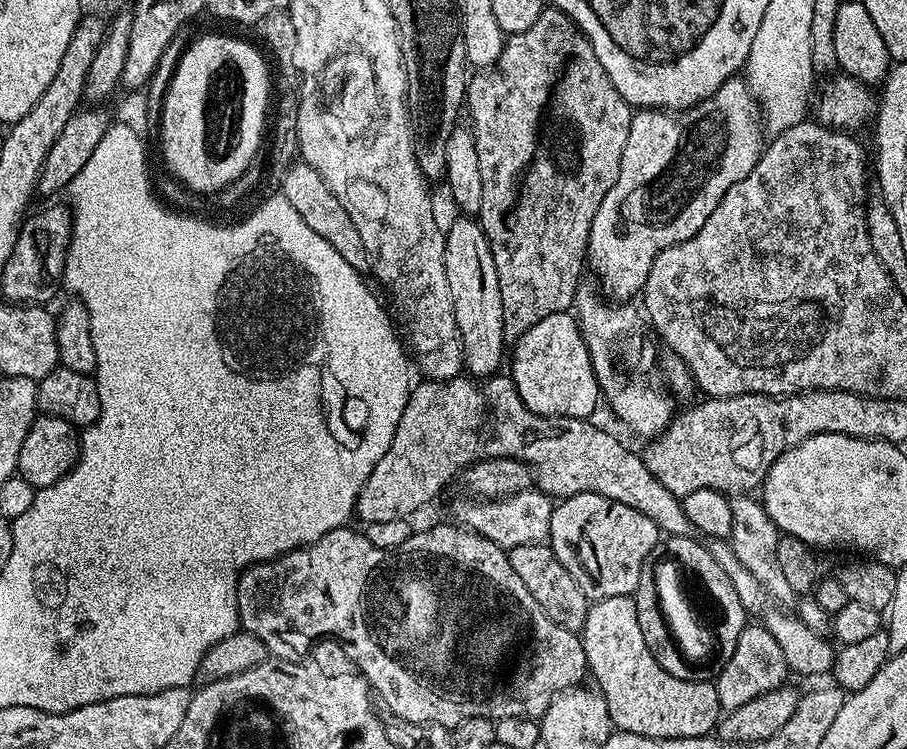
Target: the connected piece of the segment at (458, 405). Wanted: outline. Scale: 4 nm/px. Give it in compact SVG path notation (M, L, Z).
M461 374L453 380L425 379L408 393L406 410L398 422L394 442L390 450L382 454L378 466L370 474L366 486L356 499L355 519L364 520L365 525L374 522L394 522L412 518L419 508L424 508L452 479L459 477L465 468L483 460L514 458L527 464L532 470L535 487L551 498L563 498L593 492L602 494L614 502L622 502L638 514L646 514L660 527L661 533L670 536L692 536L694 529L686 518L681 497L670 494L666 486L646 470L643 455L628 452L628 448L616 436L604 428L595 428L591 419L579 420L569 416L543 416L534 414L522 402L511 375L493 374L484 379L469 378Z

